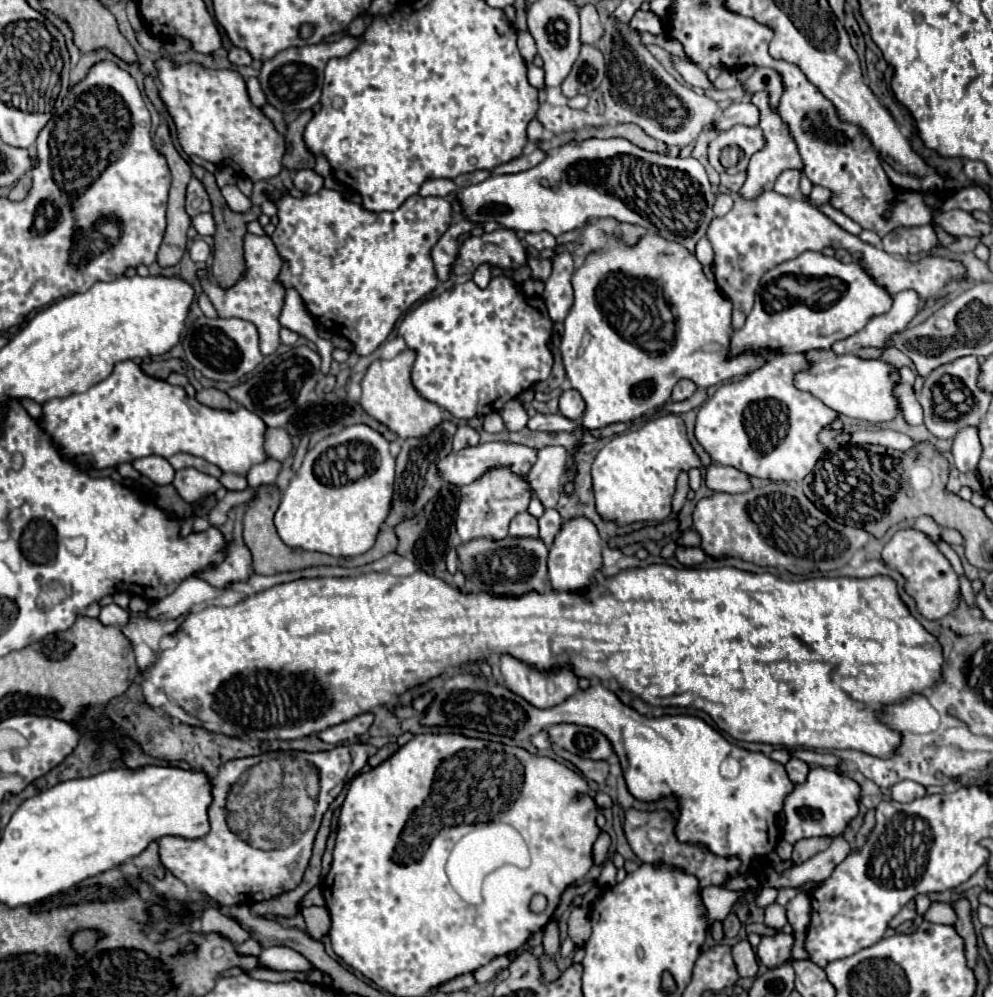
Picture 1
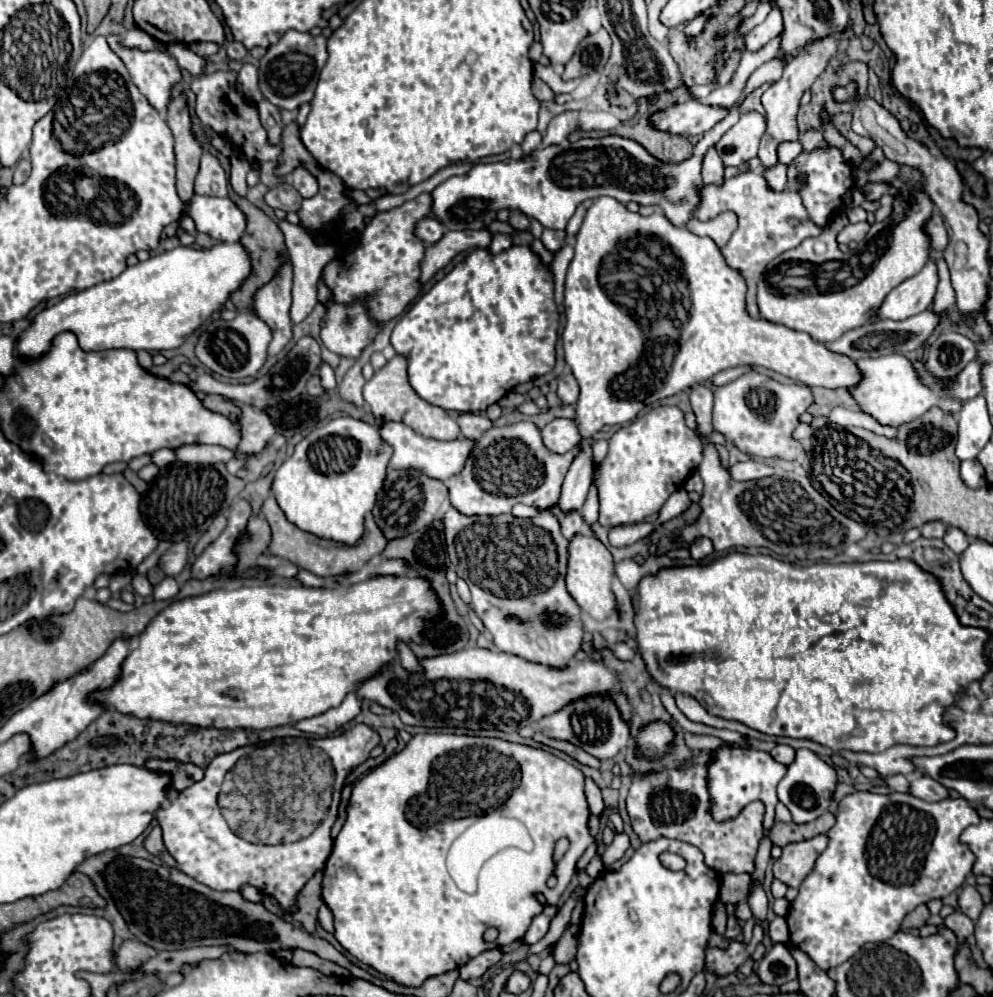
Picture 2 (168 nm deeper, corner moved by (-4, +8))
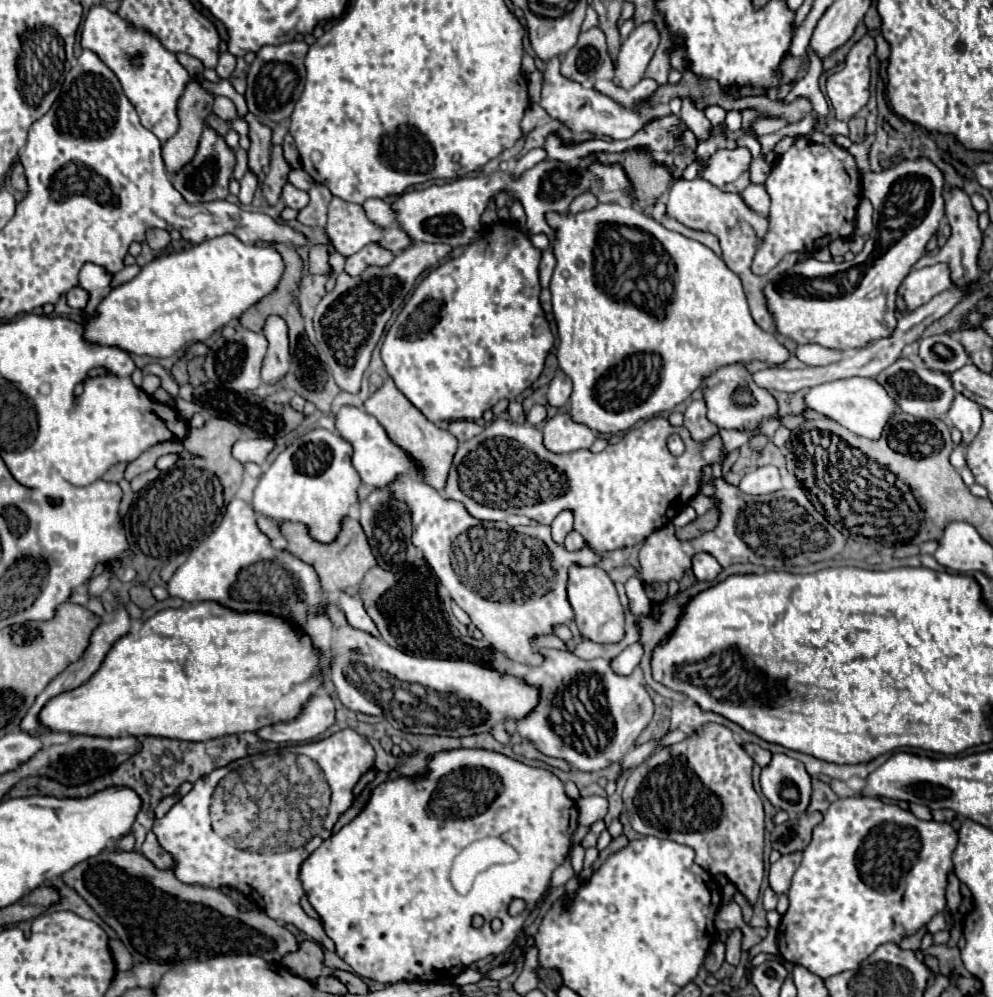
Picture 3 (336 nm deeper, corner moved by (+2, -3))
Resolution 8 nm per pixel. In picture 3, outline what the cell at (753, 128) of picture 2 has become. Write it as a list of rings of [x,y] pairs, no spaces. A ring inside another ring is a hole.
[[[736,146],[732,150],[724,148],[710,158],[710,166],[704,170],[702,178],[716,186],[724,186],[728,182],[738,180],[742,172],[748,172],[750,162],[752,162],[752,154],[746,146]]]

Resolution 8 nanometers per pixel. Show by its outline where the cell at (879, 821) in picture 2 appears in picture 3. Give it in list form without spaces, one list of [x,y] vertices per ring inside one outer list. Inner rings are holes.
[[[870,796],[832,802],[824,820],[814,828],[812,842],[804,850],[802,864],[792,878],[790,906],[778,928],[780,956],[824,980],[858,968],[878,946],[900,942],[902,936],[914,934],[936,912],[946,908],[946,886],[948,876],[954,874],[952,852],[956,844],[958,832],[950,822],[918,820],[910,810]]]

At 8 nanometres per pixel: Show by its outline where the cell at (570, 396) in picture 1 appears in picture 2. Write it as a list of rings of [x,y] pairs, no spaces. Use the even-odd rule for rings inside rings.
[[[570,371],[558,377],[558,397],[562,399],[564,405],[574,405],[578,401],[578,393],[580,393],[578,381]]]

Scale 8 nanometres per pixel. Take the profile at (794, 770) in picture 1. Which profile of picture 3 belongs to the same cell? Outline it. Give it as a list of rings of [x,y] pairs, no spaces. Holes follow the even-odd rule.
[[[744,744],[744,750],[750,754],[750,758],[752,758],[760,768],[768,766],[770,760],[772,760],[772,752],[768,752],[768,750],[764,750],[764,748],[756,746],[756,744]]]

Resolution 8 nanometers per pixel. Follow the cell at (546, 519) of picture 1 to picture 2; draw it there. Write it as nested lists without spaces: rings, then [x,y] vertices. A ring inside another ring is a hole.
[[[570,513],[570,515],[560,515],[560,525],[562,525],[562,535],[570,541],[576,533],[584,531],[584,519],[580,513]]]

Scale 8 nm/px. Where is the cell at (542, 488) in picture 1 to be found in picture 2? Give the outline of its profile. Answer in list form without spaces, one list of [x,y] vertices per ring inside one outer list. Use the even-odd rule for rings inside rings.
[[[558,417],[544,427],[542,439],[544,439],[544,445],[554,453],[566,453],[582,441],[576,421],[564,419],[564,417]]]

